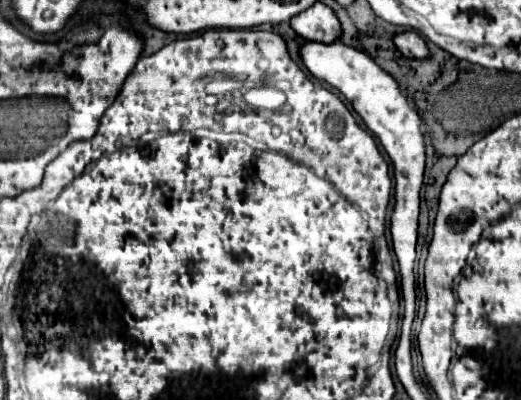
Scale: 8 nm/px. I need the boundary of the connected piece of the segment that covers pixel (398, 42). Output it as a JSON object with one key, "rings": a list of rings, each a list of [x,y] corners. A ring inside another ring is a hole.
{"rings":[[[415,32],[397,34],[397,36],[393,38],[393,42],[395,42],[395,46],[399,48],[399,52],[401,52],[403,56],[407,56],[407,58],[425,60],[425,58],[431,56],[431,52],[429,52],[425,40],[423,40],[419,34],[415,34]]]}

